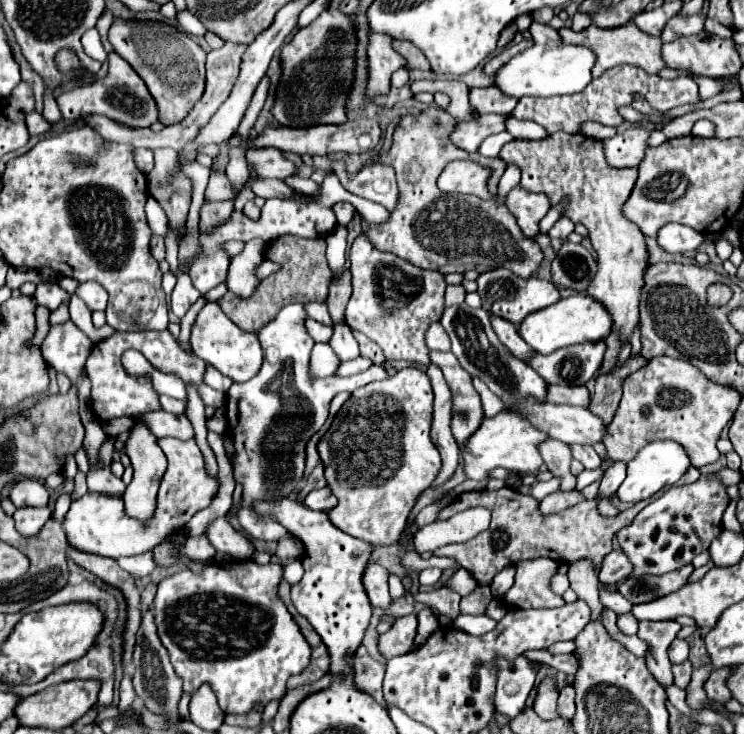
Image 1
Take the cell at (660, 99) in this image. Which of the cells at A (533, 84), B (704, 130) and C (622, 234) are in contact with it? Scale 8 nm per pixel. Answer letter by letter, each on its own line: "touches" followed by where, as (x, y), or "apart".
A: touches (557, 95)
B: apart
C: touches (564, 132)

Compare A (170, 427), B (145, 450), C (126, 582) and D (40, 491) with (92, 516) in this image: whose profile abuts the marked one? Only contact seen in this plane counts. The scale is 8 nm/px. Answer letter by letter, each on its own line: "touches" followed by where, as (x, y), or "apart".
A: touches (176, 438)
B: touches (157, 489)
C: touches (91, 552)
D: apart

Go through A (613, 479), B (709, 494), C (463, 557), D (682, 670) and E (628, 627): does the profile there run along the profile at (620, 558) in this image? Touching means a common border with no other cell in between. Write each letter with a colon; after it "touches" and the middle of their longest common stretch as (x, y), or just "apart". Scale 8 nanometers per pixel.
A: apart
B: touches (628, 559)
C: touches (602, 560)
D: apart
E: apart

